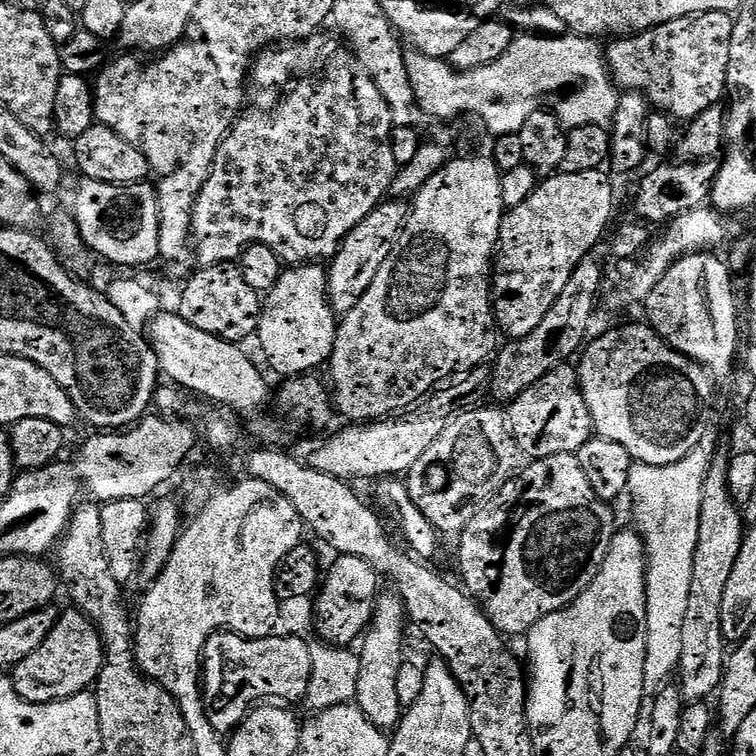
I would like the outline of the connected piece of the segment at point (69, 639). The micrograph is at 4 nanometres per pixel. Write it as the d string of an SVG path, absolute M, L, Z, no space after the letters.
M67 611L57 615L54 630L50 630L46 642L42 642L42 646L38 646L30 658L18 662L11 674L14 690L18 690L26 702L45 704L74 698L74 694L89 691L100 677L104 665L104 643L100 631L83 612Z

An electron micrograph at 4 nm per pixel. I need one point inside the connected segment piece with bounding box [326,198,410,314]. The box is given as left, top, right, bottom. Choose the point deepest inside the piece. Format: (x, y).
(352, 269)

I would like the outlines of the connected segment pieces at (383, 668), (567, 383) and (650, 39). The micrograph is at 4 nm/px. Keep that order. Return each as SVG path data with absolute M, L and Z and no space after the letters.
M395 594L381 595L376 602L376 612L372 615L372 621L358 648L361 672L358 674L354 703L374 726L383 730L396 729L402 715L402 705L398 698L398 670L406 662L404 624L406 625L404 601Z
M571 363L556 368L539 384L530 386L507 409L508 426L521 453L529 461L554 454L579 453L580 447L592 439L592 415L580 389L580 373Z
M733 13L683 16L645 32L613 39L606 48L608 70L617 89L642 92L657 113L667 114L676 122L690 122L702 110L715 108L720 99L725 99L733 34Z

